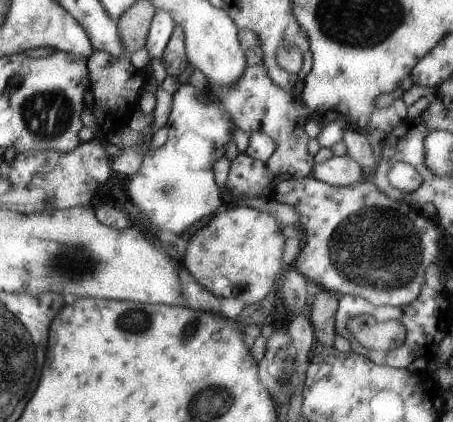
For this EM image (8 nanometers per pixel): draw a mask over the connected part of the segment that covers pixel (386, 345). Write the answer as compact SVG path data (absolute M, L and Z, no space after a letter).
M370 314L353 317L347 323L350 337L371 350L390 351L400 347L406 337L405 327L398 320L378 322Z

